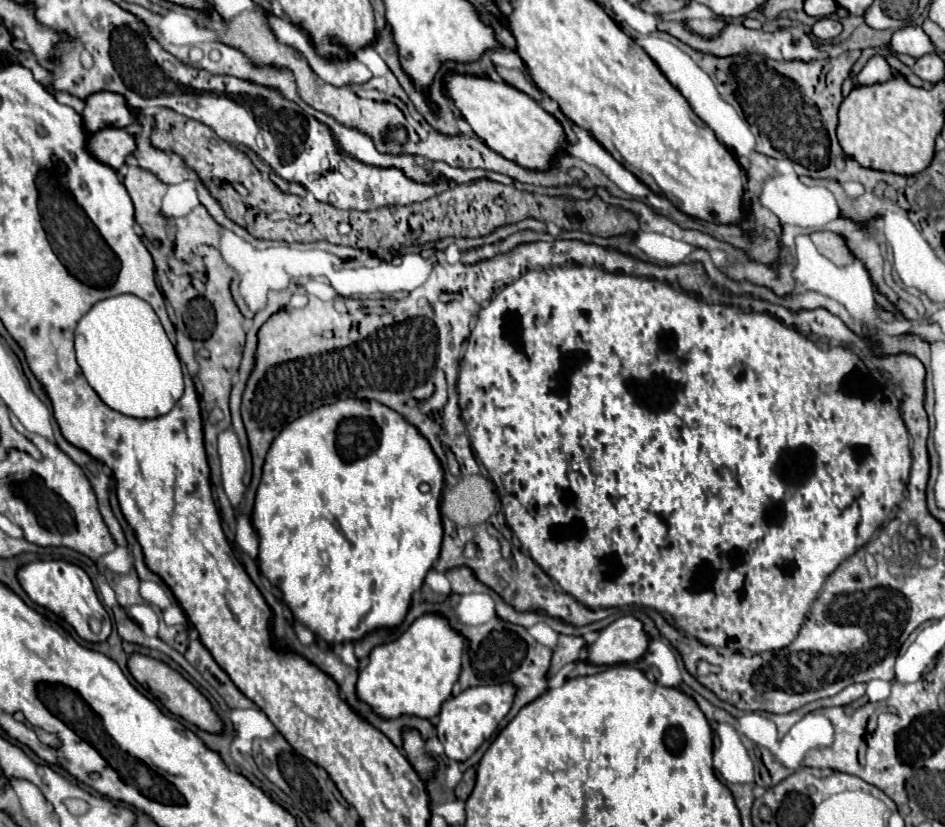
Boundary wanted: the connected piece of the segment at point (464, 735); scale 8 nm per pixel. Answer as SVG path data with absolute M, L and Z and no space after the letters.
M508 683L504 685L480 685L480 687L470 687L462 691L456 697L450 697L438 715L438 725L436 733L440 743L444 745L444 753L448 759L454 761L466 761L490 735L496 731L498 723L504 719L504 715L512 707L516 689Z

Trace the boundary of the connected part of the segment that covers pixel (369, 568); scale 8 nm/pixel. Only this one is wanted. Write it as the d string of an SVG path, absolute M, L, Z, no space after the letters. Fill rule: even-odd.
M344 399L336 401L334 405L324 405L320 409L314 409L312 413L298 417L292 421L286 429L280 431L280 435L272 441L262 481L256 491L254 511L252 511L252 525L260 537L260 553L258 553L258 565L264 577L272 585L276 585L282 591L282 601L292 611L294 619L308 627L318 639L326 641L328 645L346 643L346 641L360 641L368 633L376 629L396 629L404 621L412 595L422 587L426 573L432 569L434 561L440 555L442 547L442 517L440 517L440 493L444 485L444 471L434 455L430 443L420 435L420 431L410 425L404 417L400 417L396 411L388 409L386 405L378 401L362 401L362 399ZM428 483L430 491L422 493L420 485Z

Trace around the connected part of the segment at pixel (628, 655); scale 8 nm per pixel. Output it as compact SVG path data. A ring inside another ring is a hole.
M626 615L610 623L606 629L600 631L598 639L590 645L586 661L590 665L622 665L622 663L634 663L638 661L648 649L648 635L644 633L644 627L638 619Z

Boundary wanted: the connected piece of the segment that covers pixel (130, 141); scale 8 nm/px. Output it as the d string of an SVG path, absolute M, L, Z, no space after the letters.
M100 129L100 133L90 133L86 141L86 149L112 169L120 169L126 157L136 149L134 137L124 129Z

